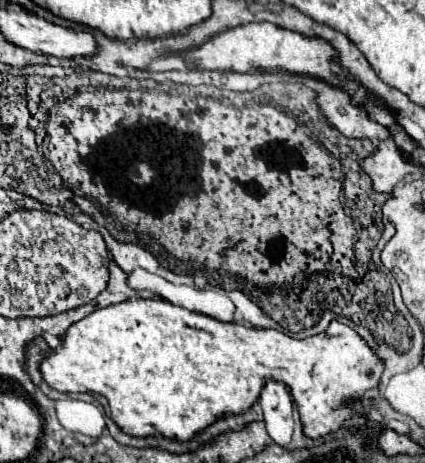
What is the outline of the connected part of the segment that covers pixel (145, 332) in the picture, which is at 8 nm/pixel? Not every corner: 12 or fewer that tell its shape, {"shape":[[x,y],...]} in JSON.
{"shape":[[159,298],[97,308],[41,360],[129,436],[177,440],[291,388],[303,432],[367,422],[383,362]]}

